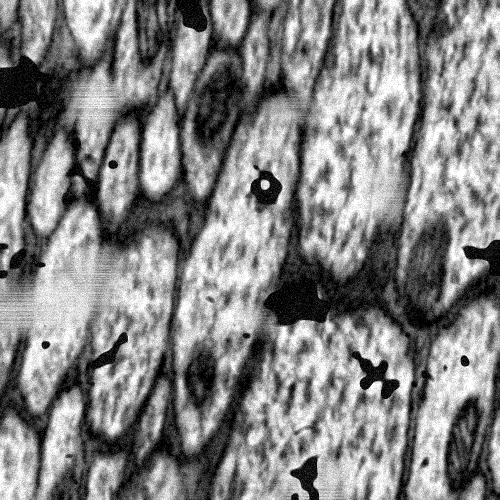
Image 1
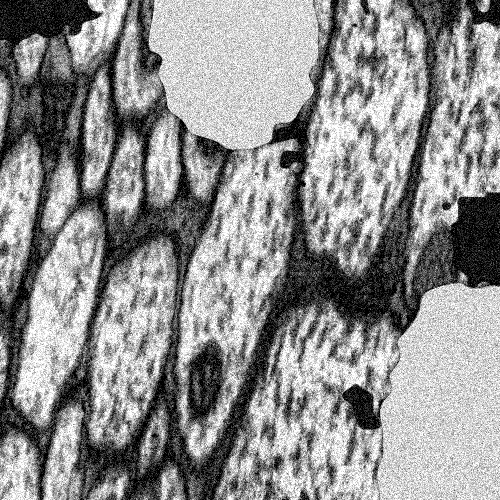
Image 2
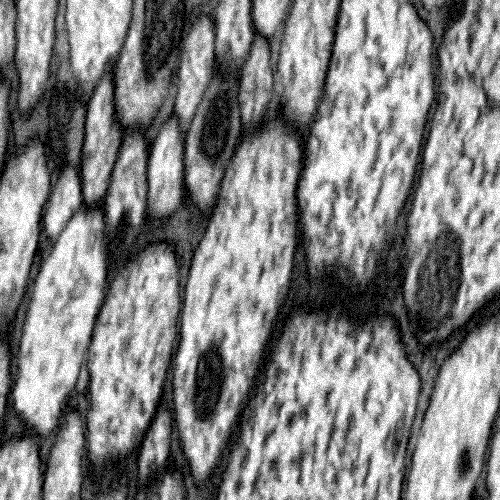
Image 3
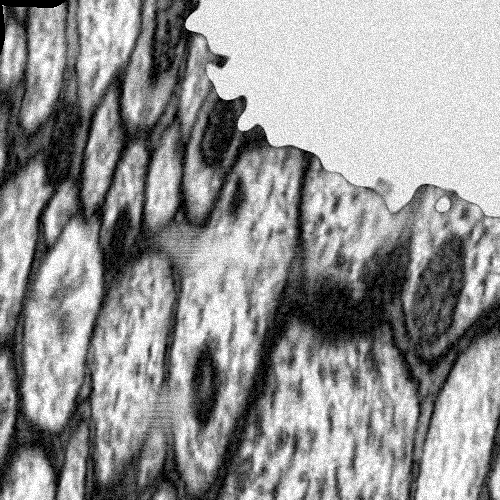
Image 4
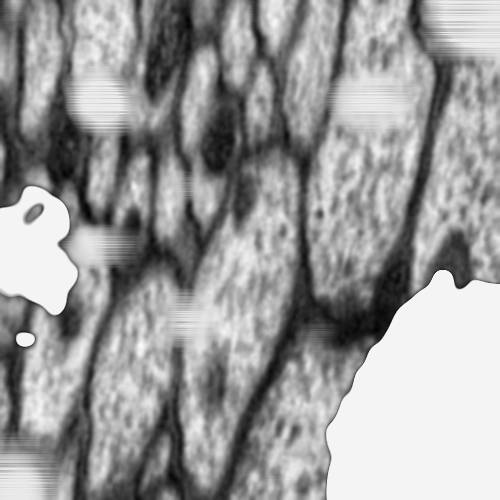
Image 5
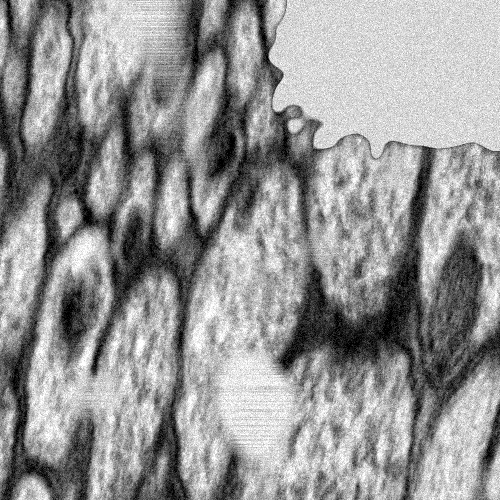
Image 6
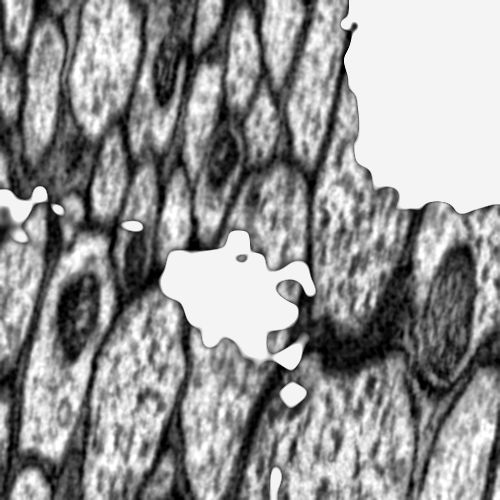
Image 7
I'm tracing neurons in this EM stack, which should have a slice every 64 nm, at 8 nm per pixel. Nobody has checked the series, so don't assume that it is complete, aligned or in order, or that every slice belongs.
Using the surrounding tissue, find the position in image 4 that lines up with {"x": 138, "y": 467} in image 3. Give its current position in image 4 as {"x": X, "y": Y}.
{"x": 137, "y": 468}

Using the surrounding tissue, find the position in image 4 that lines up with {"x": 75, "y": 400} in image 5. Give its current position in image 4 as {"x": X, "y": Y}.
{"x": 79, "y": 398}

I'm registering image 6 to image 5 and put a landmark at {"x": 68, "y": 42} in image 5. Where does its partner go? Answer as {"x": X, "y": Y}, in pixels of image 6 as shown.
{"x": 75, "y": 41}

